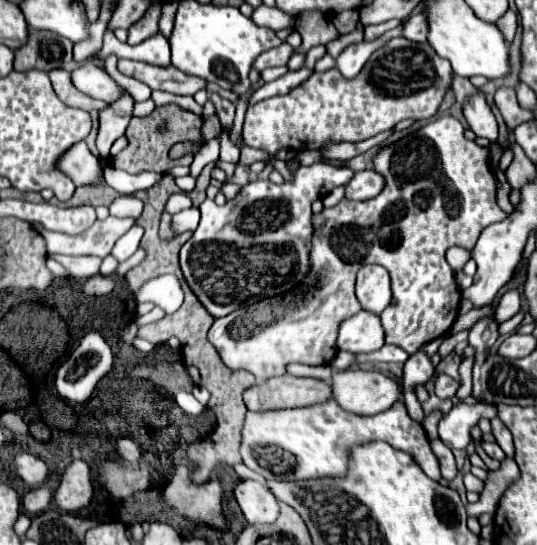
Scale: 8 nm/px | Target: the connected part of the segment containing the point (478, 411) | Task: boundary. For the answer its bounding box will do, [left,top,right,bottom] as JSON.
[438,402,495,450]

